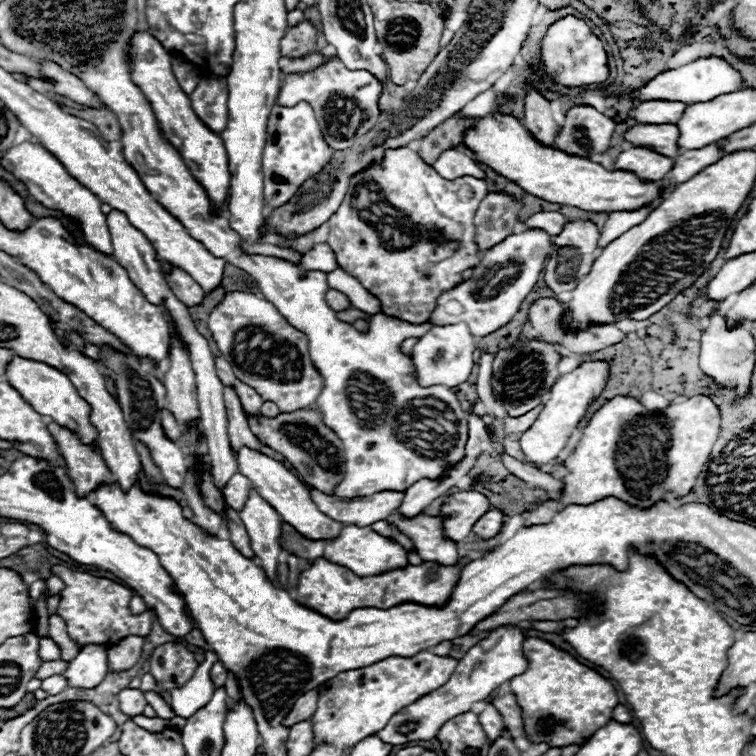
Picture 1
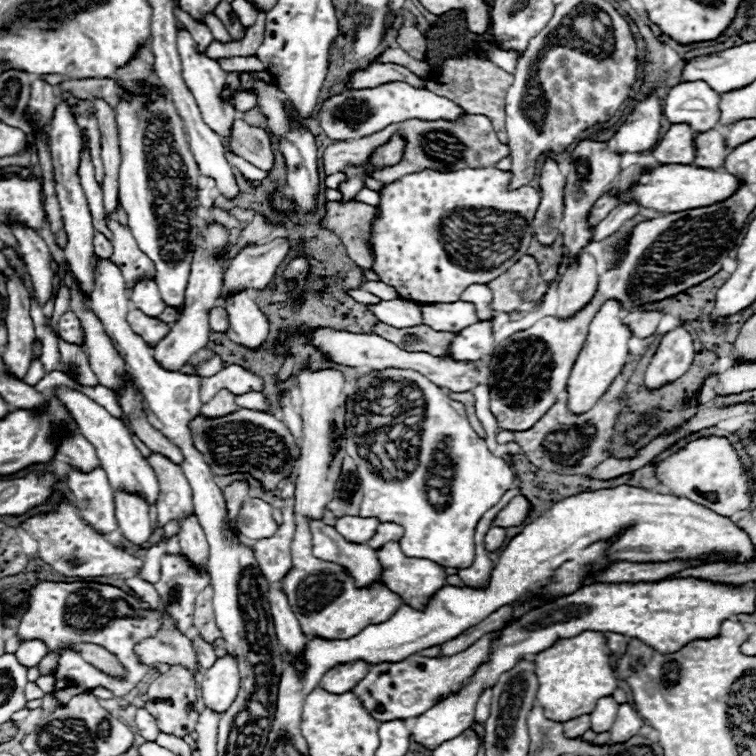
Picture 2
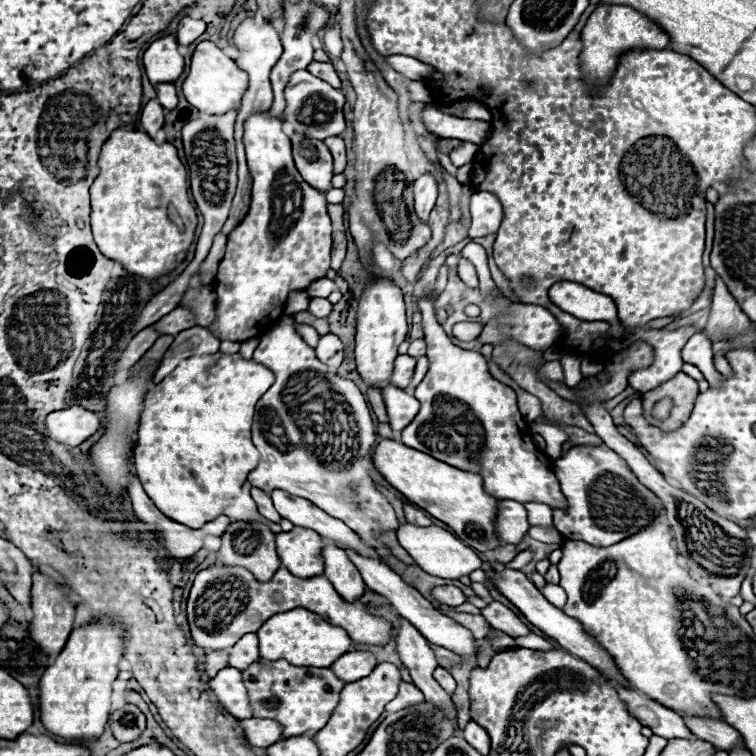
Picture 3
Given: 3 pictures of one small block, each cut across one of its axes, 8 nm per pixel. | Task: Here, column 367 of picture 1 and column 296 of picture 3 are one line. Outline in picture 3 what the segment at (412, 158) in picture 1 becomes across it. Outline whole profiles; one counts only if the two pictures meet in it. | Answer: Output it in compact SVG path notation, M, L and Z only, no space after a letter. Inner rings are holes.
M270 110L252 112L244 122L244 148L248 170L252 176L252 204L246 218L228 234L226 254L218 266L216 292L216 320L206 326L218 340L242 342L264 334L280 316L290 290L304 290L312 280L324 278L330 268L332 224L326 212L326 198L306 184L292 160L290 138L282 132L282 120L270 116Z

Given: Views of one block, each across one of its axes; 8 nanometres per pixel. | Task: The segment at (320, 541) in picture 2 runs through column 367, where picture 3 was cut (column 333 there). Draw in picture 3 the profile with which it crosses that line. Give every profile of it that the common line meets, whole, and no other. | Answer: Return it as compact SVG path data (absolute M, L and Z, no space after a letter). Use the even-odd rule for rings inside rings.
M326 542L322 548L322 558L324 558L324 576L332 582L332 586L342 598L352 602L366 592L366 584L358 568L352 564L352 560L342 548L334 546L332 542Z

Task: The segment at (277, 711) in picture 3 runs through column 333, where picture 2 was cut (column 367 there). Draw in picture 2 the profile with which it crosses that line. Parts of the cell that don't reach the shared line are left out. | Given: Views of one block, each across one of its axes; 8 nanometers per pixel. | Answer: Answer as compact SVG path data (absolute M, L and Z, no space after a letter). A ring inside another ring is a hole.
M498 632L486 634L476 644L472 644L470 648L454 656L426 658L426 656L414 654L402 662L372 666L370 672L364 676L364 680L352 688L352 692L362 700L362 706L370 710L370 716L374 716L374 720L378 722L416 718L418 714L426 712L436 702L438 696L452 694L466 682L466 678L478 668L478 664L482 664L488 658L490 642L496 636Z

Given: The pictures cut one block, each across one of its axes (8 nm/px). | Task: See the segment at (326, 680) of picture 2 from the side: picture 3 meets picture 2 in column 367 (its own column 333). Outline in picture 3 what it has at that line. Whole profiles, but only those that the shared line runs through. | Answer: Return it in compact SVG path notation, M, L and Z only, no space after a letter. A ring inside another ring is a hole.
M352 650L352 652L340 656L340 660L336 660L330 668L336 674L336 678L352 682L352 680L360 680L360 678L368 676L376 668L376 658L370 652Z

